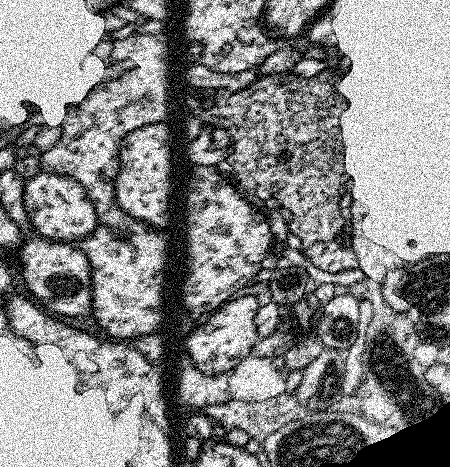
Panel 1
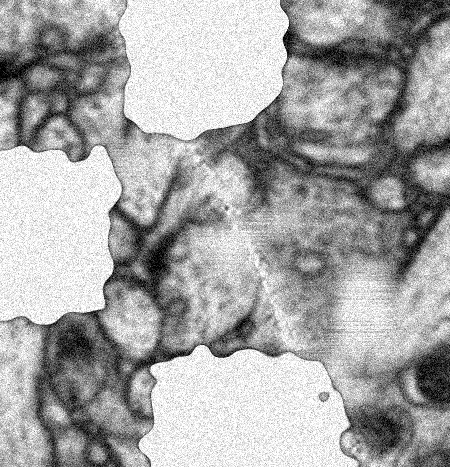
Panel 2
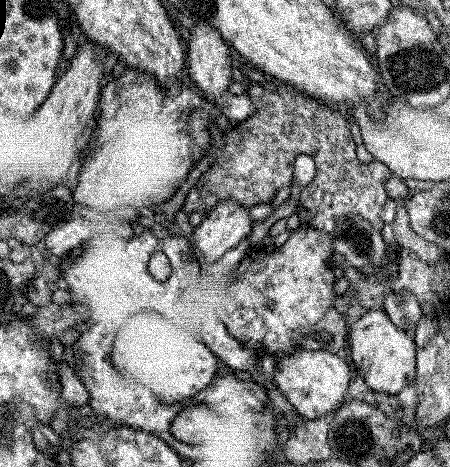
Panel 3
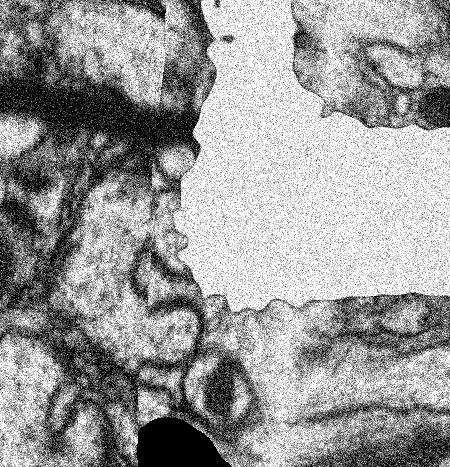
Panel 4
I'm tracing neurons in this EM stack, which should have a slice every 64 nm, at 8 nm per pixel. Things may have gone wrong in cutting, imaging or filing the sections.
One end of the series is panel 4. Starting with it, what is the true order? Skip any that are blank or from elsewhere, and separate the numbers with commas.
4, 1, 2, 3

